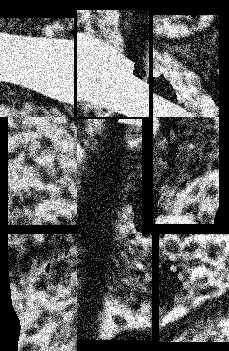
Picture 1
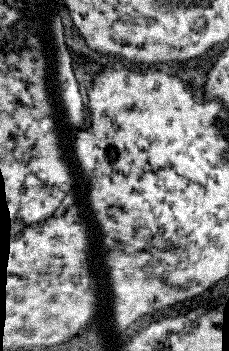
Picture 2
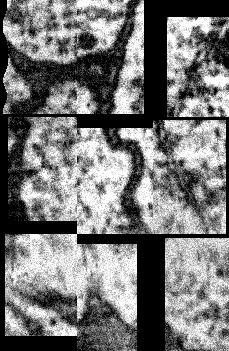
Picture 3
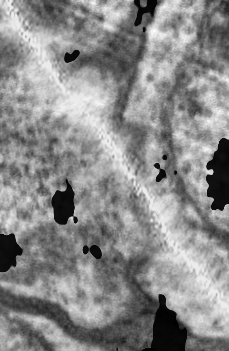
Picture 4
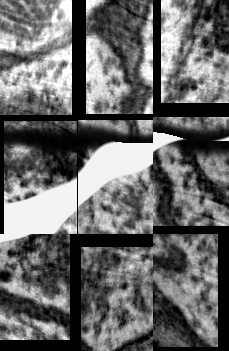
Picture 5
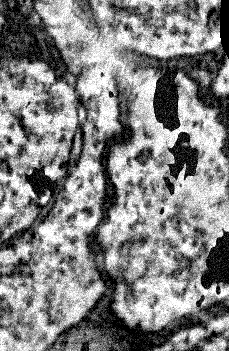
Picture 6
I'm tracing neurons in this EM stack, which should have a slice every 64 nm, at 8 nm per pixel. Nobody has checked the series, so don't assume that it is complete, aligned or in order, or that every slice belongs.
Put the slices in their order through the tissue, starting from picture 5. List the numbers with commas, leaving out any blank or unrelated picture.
5, 1, 4, 2, 6, 3

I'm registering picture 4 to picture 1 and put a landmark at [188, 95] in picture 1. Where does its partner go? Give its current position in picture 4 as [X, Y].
[6, 85]

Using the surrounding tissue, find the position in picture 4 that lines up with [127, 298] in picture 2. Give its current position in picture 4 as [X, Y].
[69, 287]

